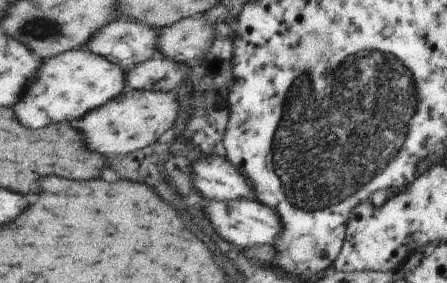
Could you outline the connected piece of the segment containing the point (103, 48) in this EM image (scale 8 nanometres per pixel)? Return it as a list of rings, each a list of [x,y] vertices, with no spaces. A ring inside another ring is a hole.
[[[112,20],[98,28],[82,49],[105,58],[123,70],[158,54],[156,30],[130,20]]]

